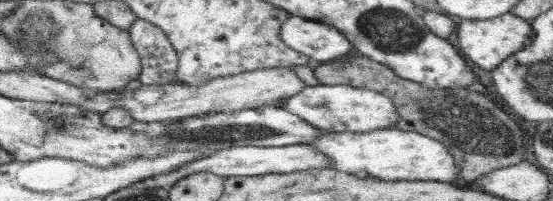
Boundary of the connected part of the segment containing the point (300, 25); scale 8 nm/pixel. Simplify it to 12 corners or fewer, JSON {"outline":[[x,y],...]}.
{"outline":[[295,16],[281,23],[285,46],[319,63],[355,49],[333,26]]}

